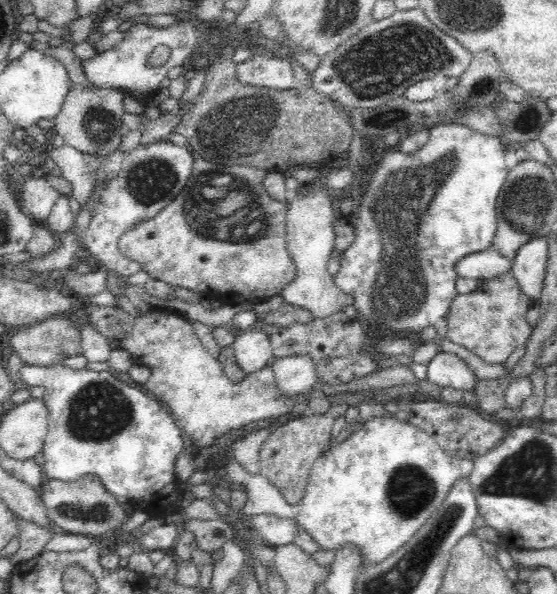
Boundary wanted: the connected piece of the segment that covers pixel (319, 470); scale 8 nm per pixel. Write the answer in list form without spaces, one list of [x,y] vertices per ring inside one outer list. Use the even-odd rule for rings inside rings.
[[[394,415],[370,418],[343,443],[317,458],[306,495],[297,506],[289,505],[279,487],[265,476],[249,474],[231,456],[225,471],[234,483],[246,487],[248,499],[242,514],[273,515],[302,523],[321,551],[336,553],[343,545],[354,543],[363,566],[395,553],[437,512],[454,483],[471,473],[473,466],[474,460],[450,457],[431,435]]]

